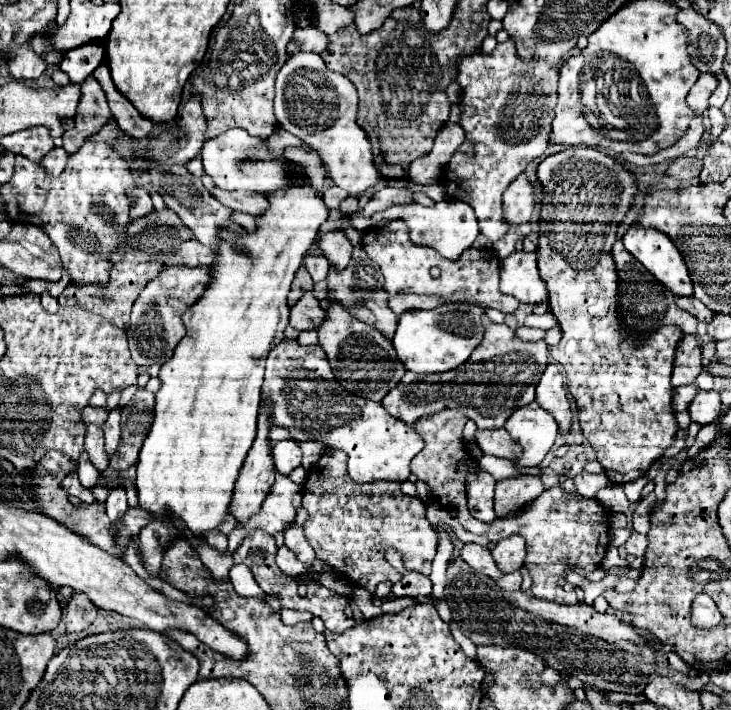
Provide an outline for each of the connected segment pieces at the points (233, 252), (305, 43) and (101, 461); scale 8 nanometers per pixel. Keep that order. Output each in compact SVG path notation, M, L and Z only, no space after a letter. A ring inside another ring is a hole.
M292 163L290 175L296 179L296 183L286 189L266 193L270 205L260 217L256 217L256 233L230 233L228 229L218 233L220 247L216 249L216 261L210 267L210 283L206 285L202 297L182 315L186 335L174 349L172 359L160 367L158 379L162 385L156 393L154 423L144 439L136 465L136 489L140 507L154 515L162 515L162 519L152 519L140 531L142 565L152 577L160 575L160 563L166 545L174 537L180 537L172 517L180 517L188 529L200 535L202 531L218 529L218 523L230 515L234 481L238 477L242 457L246 457L256 437L256 415L262 401L260 389L264 379L264 361L268 353L284 339L290 313L286 303L290 283L302 265L300 261L314 245L320 225L330 213L322 193L304 181L308 177L304 167ZM166 507L172 509L170 515L166 513Z
M310 25L306 29L296 29L294 39L288 45L288 53L294 53L298 49L312 51L312 53L322 53L326 49L326 41L328 41L326 33L322 33L314 25Z
M98 425L86 427L86 447L84 449L90 455L90 461L98 471L104 471L108 467L108 457L104 453L104 433Z

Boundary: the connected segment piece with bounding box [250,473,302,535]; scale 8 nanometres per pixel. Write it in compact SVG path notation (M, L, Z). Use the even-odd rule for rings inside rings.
M278 473L278 481L274 483L274 489L266 495L262 509L258 511L258 515L254 515L254 519L250 519L252 521L250 529L258 527L270 535L282 533L294 523L300 503L302 503L302 487Z

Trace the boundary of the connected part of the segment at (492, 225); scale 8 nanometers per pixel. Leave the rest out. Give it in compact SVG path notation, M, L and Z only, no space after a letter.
M512 39L498 43L492 53L472 53L458 61L456 81L462 89L462 101L458 103L460 107L458 125L464 129L466 139L454 151L450 163L444 165L440 183L450 199L460 199L474 209L476 219L480 219L480 233L486 235L492 243L504 237L508 231L508 225L500 221L502 193L514 181L514 177L518 177L532 159L544 155L548 147L548 135L552 131L554 107L558 99L558 73L560 65L552 65L544 59L530 59L530 61L520 59Z

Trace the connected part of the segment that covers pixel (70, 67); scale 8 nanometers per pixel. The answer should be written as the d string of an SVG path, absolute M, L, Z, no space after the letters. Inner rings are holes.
M90 43L90 45L82 45L78 49L70 49L70 53L64 53L60 69L70 77L72 83L82 83L86 77L92 75L92 71L102 61L104 61L102 45Z

